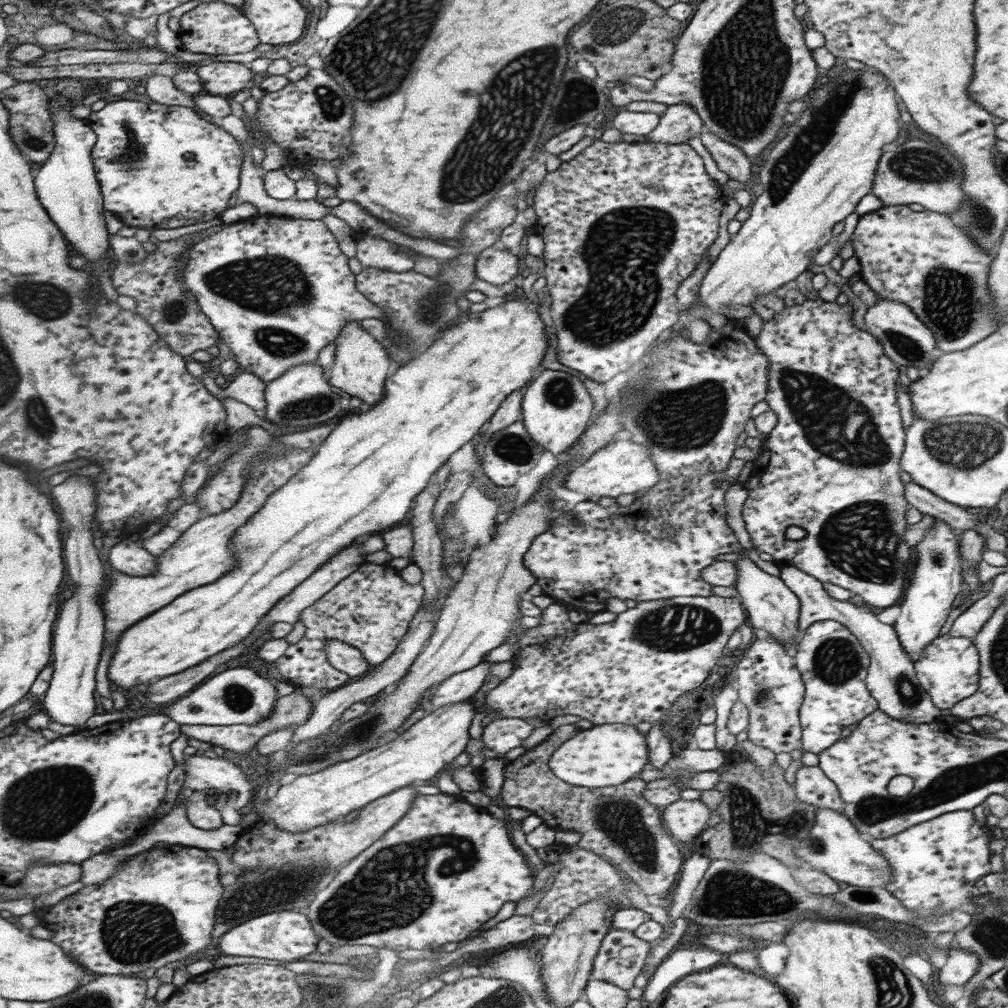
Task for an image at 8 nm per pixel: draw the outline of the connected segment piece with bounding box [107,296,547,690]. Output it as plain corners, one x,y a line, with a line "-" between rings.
519,296
517,300
505,301
495,307
486,308
480,313
470,316
465,322
458,322
459,326
455,326
455,328
447,330
443,336
439,336
423,354
419,354
411,362
398,367
389,378
385,377
384,394
381,400
372,404
369,408
352,412
352,414
333,426
327,438
324,438
323,442
321,442
321,446
317,446
315,454
283,486
280,486
279,490
275,490
273,494
268,496
265,504
257,510
257,513
253,513
253,516
243,526
237,528
236,533
232,536
232,540
230,540
232,543
230,546
231,553
233,553
233,559
235,559
233,570
223,574
223,578
219,578
215,584
211,582
209,586
198,586
197,590
189,590
189,592
177,596
169,606
163,606
161,610
153,612
151,616
143,618
141,622
133,624
133,626
129,626
129,630
125,630
121,634
119,642
116,642
117,650
115,650
115,654
111,655
109,662
107,671
109,682
129,690
135,688
141,682
151,680
153,674
157,678
163,678
163,676
169,676
169,674
177,674
177,672
185,670
187,666
195,666
201,660
205,660
207,656
217,654
217,652
233,646
235,642
239,642
247,634
251,634
253,628
256,628
257,622
268,613
268,610
280,598
289,594
297,586
297,583
305,580
315,570
319,569
321,564
329,560
331,555
335,555
337,551
341,551
342,548
349,546
350,542
353,542
356,538
364,537
365,535
382,534
388,528
401,524
401,521
405,520
405,514
411,508
411,502
416,498
419,491
425,489
437,468
449,458
450,454
455,453
466,442
469,442
477,434
478,430
482,430
485,427
489,417
495,412
495,409
499,406
502,398
505,398
506,394
524,388
527,386
527,382
537,374
531,372
531,370
540,365
539,362
541,362
545,348
547,348
543,322
539,319
537,308
538,303
531,304
523,296

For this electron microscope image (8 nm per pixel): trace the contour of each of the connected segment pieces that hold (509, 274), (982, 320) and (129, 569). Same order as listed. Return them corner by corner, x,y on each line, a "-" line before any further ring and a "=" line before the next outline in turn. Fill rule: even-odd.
496,243
489,248
484,248
477,255
474,271
479,280
486,284
500,286
514,280
517,272
517,257
509,253
507,248
=
907,205
881,206
875,211
861,215
851,233
860,270
860,279
878,298
901,302
933,333
936,348
944,353
965,350
989,336
1001,324
991,312
987,296
987,272
991,256
973,246
973,240
964,230
953,224
947,214
923,209
911,211
=
123,541
109,550
109,564
129,576
147,576
155,568
155,560
139,544

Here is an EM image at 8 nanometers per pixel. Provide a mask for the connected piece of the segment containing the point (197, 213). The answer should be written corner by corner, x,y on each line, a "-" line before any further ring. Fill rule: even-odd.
126,99
108,102
100,110
91,111
87,117
80,120
85,126
89,126
93,134
96,134
96,141
93,143
90,154
96,181
102,196
102,207
104,210
114,213
123,224
130,226
139,224
145,229
157,230
157,228
179,228
179,226
189,226
189,224
197,224
197,222
207,222
207,220
215,217
228,217
230,211
226,208
227,200
237,190
242,160
239,143
225,131
222,125
216,125
199,117
197,113
194,113
193,109
187,107
178,105
165,106
153,101
151,104
146,104

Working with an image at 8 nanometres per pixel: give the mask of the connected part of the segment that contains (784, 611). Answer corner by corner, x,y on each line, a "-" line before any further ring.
739,558
733,562
733,565
737,569
737,578
733,587
737,591
741,606
747,613
751,627
765,631
771,638
775,638
775,642
779,643
787,654
793,654
800,639
799,631
797,631
800,607
798,598
779,577
765,574
748,558

